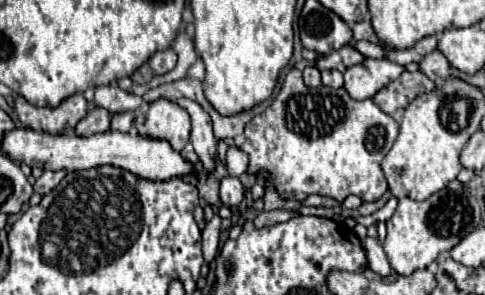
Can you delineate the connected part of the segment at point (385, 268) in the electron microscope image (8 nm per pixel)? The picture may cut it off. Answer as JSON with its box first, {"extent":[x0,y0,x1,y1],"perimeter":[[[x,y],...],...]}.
{"extent":[362,238,392,278],"perimeter":[[[364,238],[362,240],[362,246],[366,250],[366,258],[368,258],[368,268],[376,274],[380,274],[382,278],[388,278],[392,274],[392,268],[390,268],[390,262],[382,250],[382,244],[376,240],[376,238]]]}

